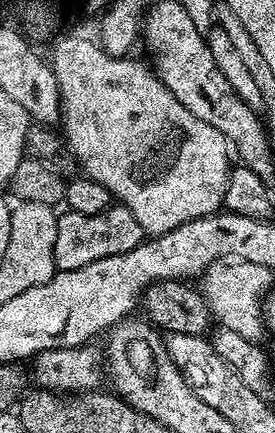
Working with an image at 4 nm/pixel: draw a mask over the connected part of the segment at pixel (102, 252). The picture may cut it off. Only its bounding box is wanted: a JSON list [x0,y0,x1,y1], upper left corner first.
[54,203,146,271]

